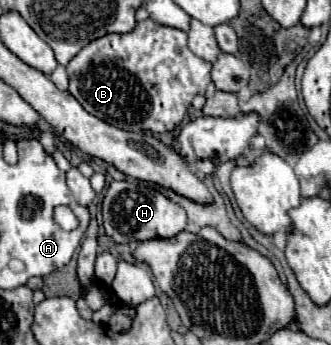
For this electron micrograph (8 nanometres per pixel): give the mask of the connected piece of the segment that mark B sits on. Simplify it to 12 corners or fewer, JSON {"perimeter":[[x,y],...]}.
{"perimeter":[[145,19],[67,63],[69,93],[165,133],[211,83],[185,31]]}

